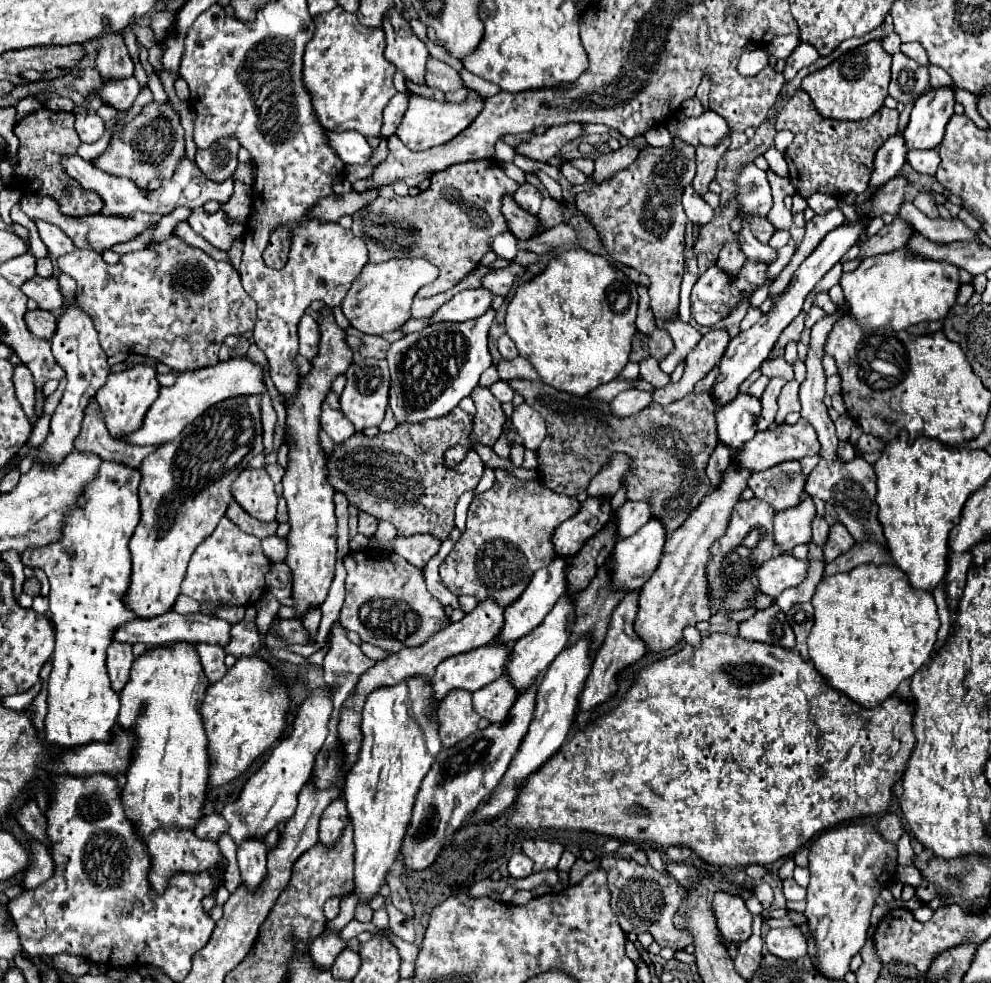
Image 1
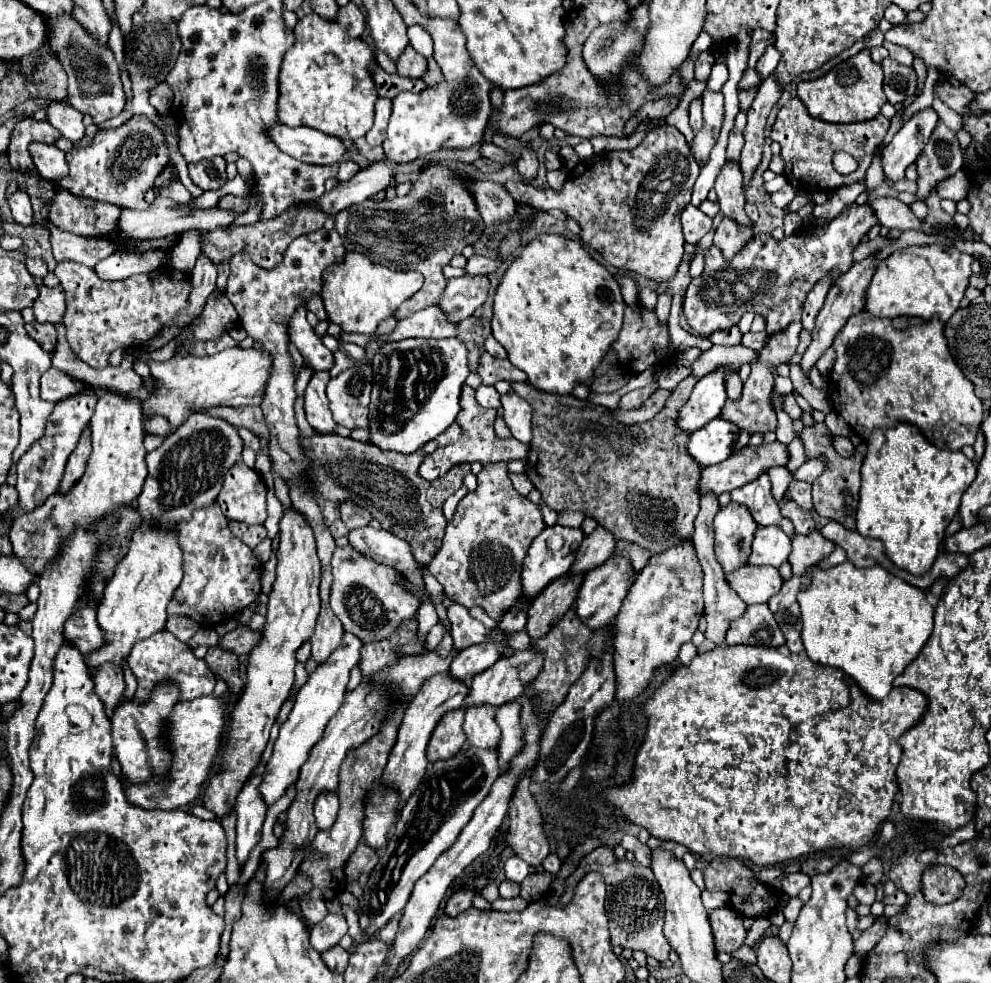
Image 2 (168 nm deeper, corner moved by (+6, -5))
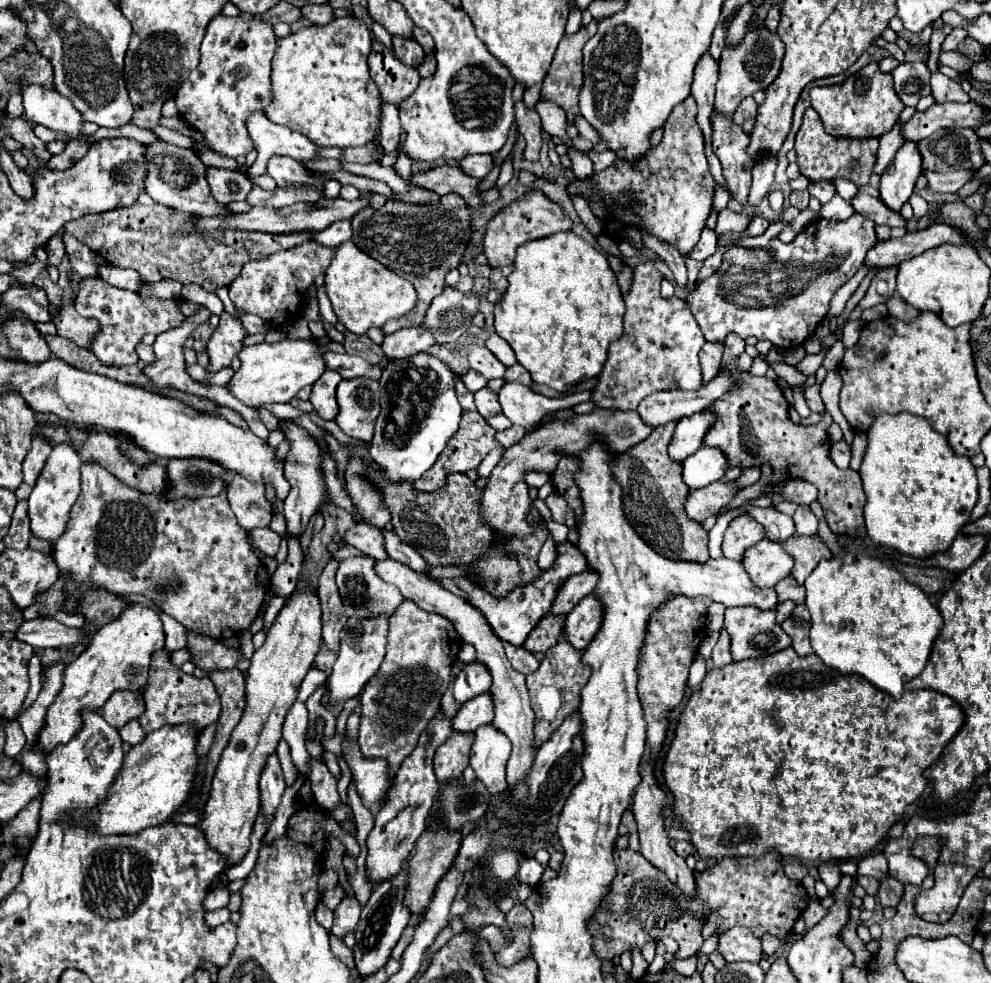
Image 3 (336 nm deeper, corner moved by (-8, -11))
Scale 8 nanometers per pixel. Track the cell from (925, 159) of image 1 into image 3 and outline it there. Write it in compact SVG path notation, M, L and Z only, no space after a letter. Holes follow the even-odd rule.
M974 170L972 172L946 172L946 174L938 174L938 172L924 172L928 186L934 192L958 192L968 180L972 180Z

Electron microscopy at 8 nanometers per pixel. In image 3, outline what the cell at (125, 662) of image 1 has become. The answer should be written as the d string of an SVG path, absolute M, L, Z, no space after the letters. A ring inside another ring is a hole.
M118 690L104 704L102 718L112 728L118 728L120 730L126 722L138 718L142 712L144 712L144 700L142 700L142 694L140 692Z

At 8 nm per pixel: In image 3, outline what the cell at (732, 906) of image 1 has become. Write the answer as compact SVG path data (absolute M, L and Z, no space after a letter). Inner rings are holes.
M734 926L720 936L718 950L728 964L738 962L738 960L758 964L762 958L760 940L756 936L752 936L752 932L748 932L748 928L740 928L740 926Z

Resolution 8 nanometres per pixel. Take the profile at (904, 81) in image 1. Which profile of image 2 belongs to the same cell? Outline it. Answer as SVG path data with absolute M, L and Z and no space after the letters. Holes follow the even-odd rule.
M886 58L882 62L882 68L884 68L884 92L890 104L898 106L916 92L916 72L910 66Z

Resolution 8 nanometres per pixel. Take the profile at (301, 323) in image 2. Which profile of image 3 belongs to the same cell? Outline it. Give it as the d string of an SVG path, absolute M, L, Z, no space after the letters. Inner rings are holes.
M328 352L324 358L326 358L328 368L336 370L342 378L362 378L362 376L366 376L366 378L372 378L372 380L380 380L380 376L382 376L382 368L368 364L360 356Z

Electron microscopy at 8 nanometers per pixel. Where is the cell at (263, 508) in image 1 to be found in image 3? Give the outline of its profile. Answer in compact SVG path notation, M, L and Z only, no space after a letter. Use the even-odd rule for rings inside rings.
M236 474L226 490L230 508L236 514L238 524L242 528L266 528L270 524L272 508L264 496L264 484L250 482Z

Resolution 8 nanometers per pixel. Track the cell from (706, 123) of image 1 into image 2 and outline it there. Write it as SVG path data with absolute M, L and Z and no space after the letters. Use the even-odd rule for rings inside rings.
M696 98L690 104L690 126L694 132L702 130L702 100Z

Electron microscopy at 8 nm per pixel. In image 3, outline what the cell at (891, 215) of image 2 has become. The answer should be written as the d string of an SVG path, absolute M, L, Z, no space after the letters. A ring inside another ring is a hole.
M858 192L852 200L850 200L854 212L862 214L862 216L868 216L872 222L876 224L886 224L886 226L902 226L906 228L906 220L898 214L898 212L892 212L886 204L882 204L878 198L872 198L870 194L864 194L864 192Z

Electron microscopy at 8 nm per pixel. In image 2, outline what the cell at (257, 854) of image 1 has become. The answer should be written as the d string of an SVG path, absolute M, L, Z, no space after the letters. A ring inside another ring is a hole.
M254 776L250 782L244 784L242 792L236 798L236 858L240 866L248 862L248 856L254 846L262 840L262 822L266 816L266 804L262 802L260 796L260 786L262 776Z

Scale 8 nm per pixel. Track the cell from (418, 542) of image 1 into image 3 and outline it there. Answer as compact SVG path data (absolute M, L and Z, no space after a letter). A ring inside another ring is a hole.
M366 522L350 526L344 536L342 542L358 548L360 552L376 558L376 560L384 560L386 552L384 552L384 538L380 534L380 530L376 526L370 526Z

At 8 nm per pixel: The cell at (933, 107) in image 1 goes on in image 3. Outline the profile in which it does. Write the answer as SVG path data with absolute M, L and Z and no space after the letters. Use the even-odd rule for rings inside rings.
M914 142L902 144L896 152L896 158L880 176L880 200L888 204L888 208L900 212L902 204L910 198L916 178L922 174L922 160L918 146Z

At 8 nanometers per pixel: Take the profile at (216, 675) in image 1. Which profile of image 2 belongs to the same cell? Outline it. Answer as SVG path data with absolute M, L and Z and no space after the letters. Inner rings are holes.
M162 630L162 632L154 634L146 640L136 642L132 646L130 656L128 656L128 664L130 664L130 670L134 672L134 676L138 678L138 690L134 694L134 700L138 700L138 702L148 700L148 694L154 688L154 684L164 680L164 678L168 678L168 680L172 680L180 686L180 692L182 692L180 700L192 700L192 698L198 698L198 696L212 694L214 684L216 684L216 678L214 678L214 674L210 674L206 660L196 658L194 650L190 646L186 646L184 642L180 642L168 630Z

